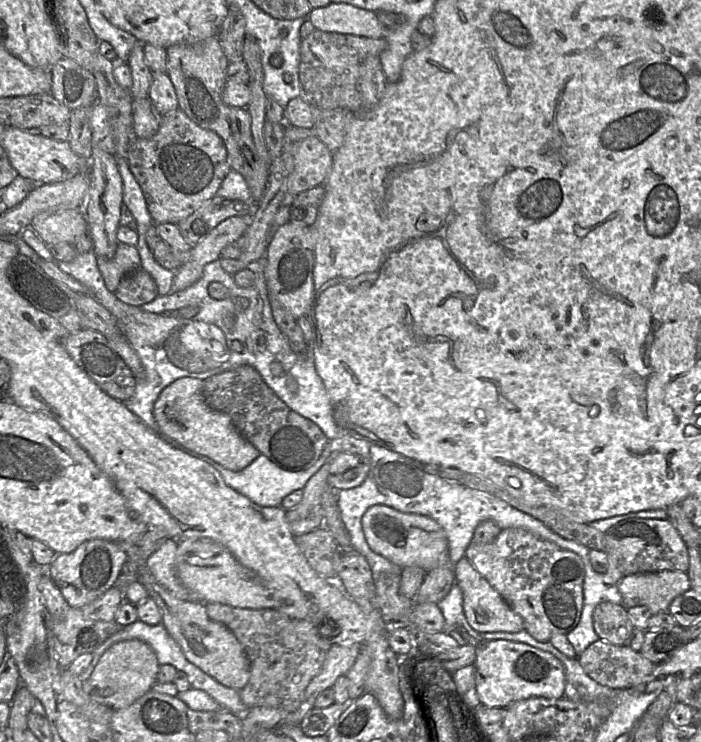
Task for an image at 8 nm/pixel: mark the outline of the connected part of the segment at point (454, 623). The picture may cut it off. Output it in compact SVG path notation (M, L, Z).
M456 584L452 586L446 596L436 605L444 617L446 628L458 631L468 644L475 644L479 640L508 640L512 642L525 643L535 648L538 648L538 646L540 647L540 641L535 640L526 630L519 632L479 633L472 629L463 612L462 590Z

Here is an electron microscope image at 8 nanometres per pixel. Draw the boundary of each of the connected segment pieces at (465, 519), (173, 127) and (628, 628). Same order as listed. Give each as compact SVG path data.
M375 444L370 445L369 452L367 477L357 487L339 490L338 505L342 521L350 534L352 546L366 559L374 582L380 575L400 575L402 570L401 567L373 552L365 540L362 531L362 517L367 509L374 505L386 505L403 513L419 514L435 520L445 532L448 543L448 559L452 565L465 556L475 528L485 520L494 521L501 530L522 528L551 542L553 534L558 535L540 520L497 497L425 472L419 462L409 457Z
M179 108L161 116L159 129L153 137L149 139L133 137L126 158L155 224L177 225L189 217L216 196L224 178L231 171L222 139L215 132L199 127Z
M604 601L593 610L593 627L599 639L624 646L634 626L622 604Z

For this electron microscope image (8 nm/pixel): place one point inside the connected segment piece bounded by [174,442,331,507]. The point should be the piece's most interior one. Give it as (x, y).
(263, 482)

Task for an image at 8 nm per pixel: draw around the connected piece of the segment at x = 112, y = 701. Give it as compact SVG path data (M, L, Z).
M137 639L116 642L101 656L88 680L82 682L86 697L113 710L126 708L157 682L159 663L153 649Z

